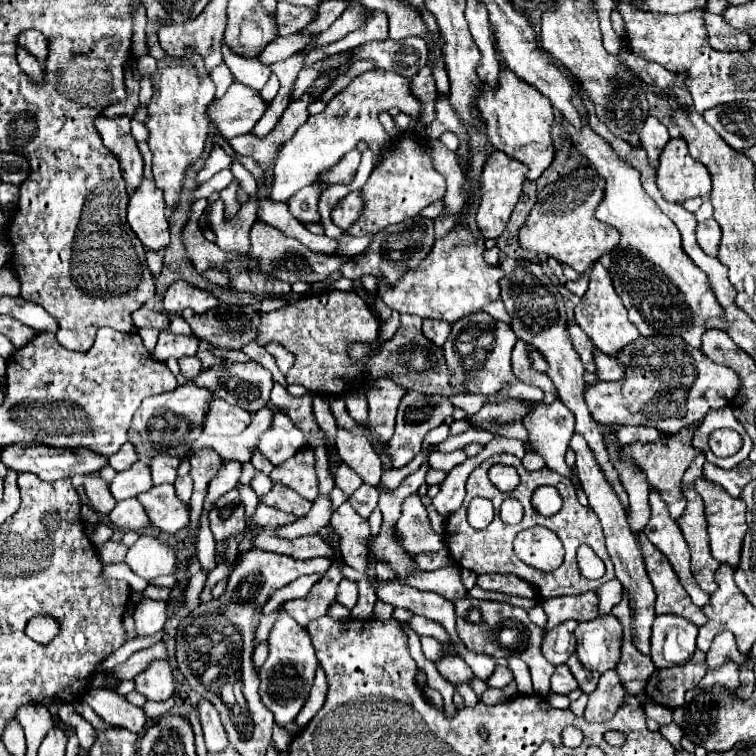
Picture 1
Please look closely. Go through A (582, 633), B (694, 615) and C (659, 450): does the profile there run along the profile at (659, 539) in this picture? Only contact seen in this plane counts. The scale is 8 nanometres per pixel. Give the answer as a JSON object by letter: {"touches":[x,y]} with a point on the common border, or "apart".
{"A":"apart","B":{"touches":[672,569]},"C":{"touches":[664,503]}}

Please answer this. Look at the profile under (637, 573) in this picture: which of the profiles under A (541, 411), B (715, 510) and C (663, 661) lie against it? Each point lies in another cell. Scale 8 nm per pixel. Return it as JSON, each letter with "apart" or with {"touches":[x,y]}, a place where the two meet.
{"A":{"touches":[570,439]},"B":"apart","C":{"touches":[650,635]}}

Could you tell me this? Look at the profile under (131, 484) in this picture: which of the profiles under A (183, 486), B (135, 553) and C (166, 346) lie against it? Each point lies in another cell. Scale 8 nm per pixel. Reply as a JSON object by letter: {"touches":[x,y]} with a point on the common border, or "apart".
{"A":"apart","B":"apart","C":"apart"}

